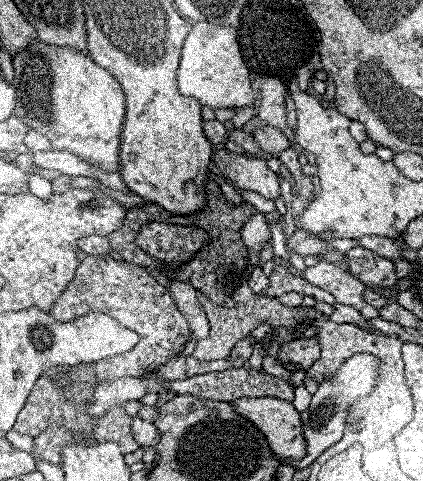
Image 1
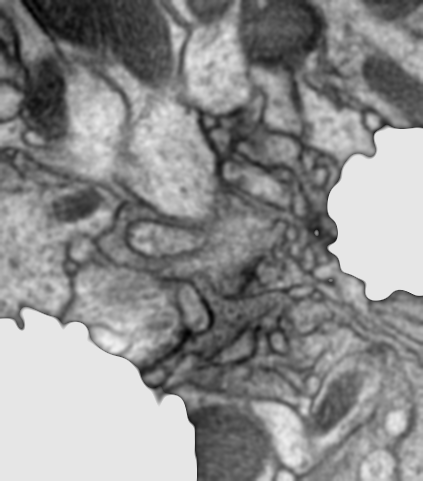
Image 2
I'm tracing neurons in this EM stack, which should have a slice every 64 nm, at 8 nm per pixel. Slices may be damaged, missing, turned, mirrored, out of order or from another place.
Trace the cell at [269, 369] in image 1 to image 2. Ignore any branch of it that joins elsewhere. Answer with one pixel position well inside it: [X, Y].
[290, 374]

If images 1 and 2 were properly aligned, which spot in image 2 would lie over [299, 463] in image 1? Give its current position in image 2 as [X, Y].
[298, 470]

